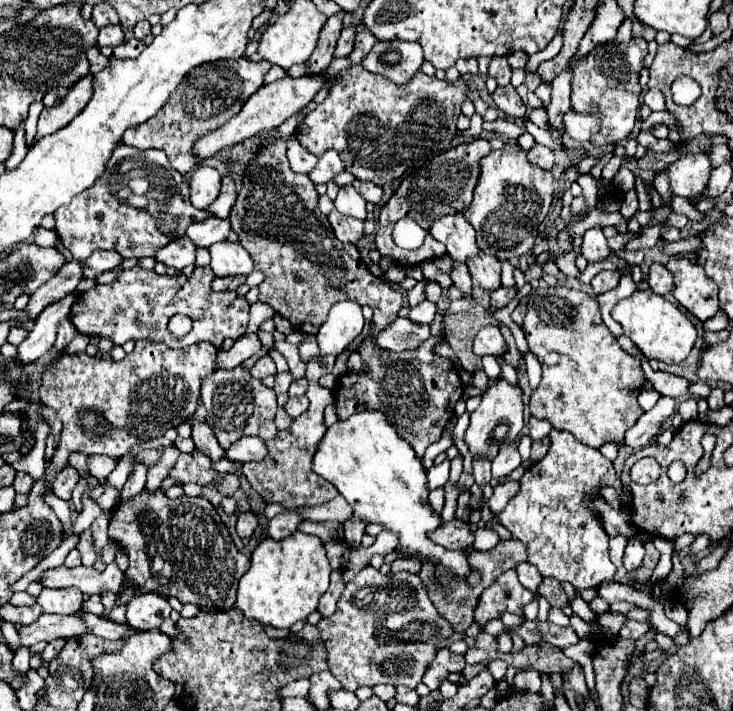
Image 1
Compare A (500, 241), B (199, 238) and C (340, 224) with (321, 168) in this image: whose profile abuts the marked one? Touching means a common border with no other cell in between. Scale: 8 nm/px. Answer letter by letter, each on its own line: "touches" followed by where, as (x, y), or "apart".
A: apart
B: apart
C: apart

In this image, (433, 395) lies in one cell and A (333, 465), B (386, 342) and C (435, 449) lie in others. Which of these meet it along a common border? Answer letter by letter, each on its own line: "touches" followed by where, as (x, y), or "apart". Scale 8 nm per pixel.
A: touches (391, 424)
B: touches (396, 352)
C: touches (433, 442)

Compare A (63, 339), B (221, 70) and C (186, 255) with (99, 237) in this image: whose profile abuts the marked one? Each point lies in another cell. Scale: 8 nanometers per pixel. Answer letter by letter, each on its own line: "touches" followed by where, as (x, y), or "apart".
A: apart
B: touches (155, 148)
C: touches (167, 244)

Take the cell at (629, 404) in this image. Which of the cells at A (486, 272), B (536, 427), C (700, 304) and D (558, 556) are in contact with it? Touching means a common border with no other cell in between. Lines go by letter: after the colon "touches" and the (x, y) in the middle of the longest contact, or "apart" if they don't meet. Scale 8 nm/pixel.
A: apart
B: touches (544, 418)
C: apart
D: touches (575, 436)

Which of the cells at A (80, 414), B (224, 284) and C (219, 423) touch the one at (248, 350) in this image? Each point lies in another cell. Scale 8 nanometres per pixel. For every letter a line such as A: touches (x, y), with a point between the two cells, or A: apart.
A: touches (216, 360)
B: apart
C: touches (229, 369)

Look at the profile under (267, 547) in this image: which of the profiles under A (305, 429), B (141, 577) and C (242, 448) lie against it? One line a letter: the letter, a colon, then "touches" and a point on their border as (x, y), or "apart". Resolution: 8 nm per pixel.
A: apart
B: touches (239, 580)
C: apart

